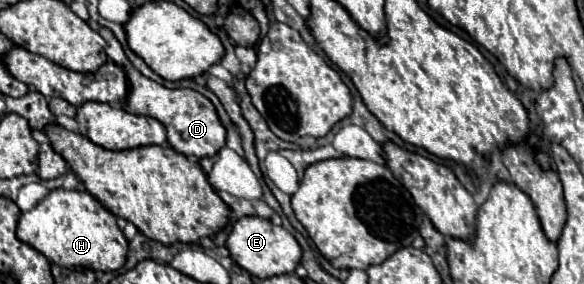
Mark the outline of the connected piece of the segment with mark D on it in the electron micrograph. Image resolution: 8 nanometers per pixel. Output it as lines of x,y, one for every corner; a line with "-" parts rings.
96,27
96,31
102,35
102,39
108,43
106,53
108,57
122,65
128,73
128,81
130,81
130,93
126,97
126,111
142,115
142,105
148,107
148,115
158,119
166,131
168,131
168,143
170,147
174,147
178,153
184,153
186,157
194,157
194,159
204,159
204,157
212,157
216,155
224,145
226,145
226,129
220,123
216,109
212,105
210,99
206,99
202,93
192,91
192,89
168,89
148,77
144,77
140,71
136,71
130,61
126,59
126,55
122,53
122,45
118,43
118,39
114,37
114,33
106,27

